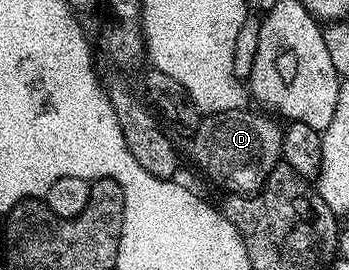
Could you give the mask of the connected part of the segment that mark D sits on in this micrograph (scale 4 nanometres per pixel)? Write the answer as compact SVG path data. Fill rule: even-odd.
M236 111L233 113L213 113L200 120L198 129L193 134L191 149L195 152L195 161L231 195L250 195L258 193L267 176L280 164L283 155L283 129L275 126L267 117L258 117L252 111Z

